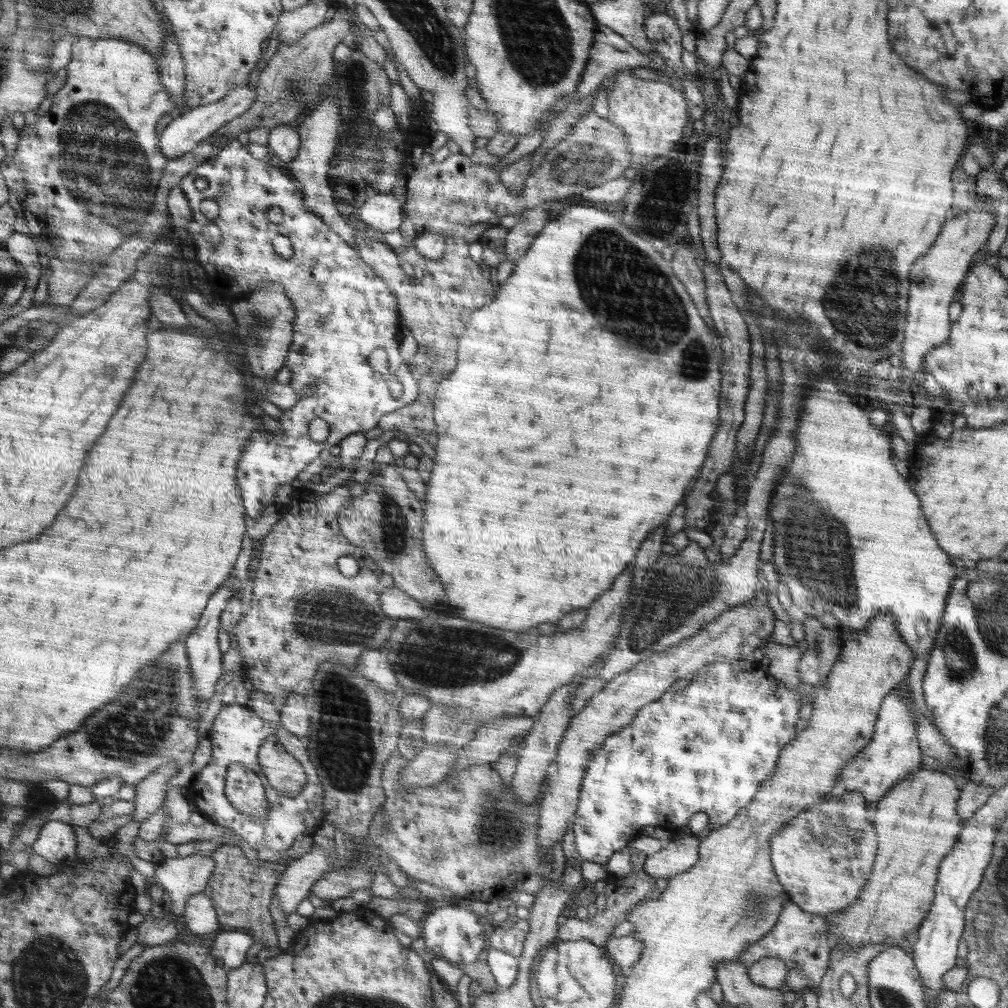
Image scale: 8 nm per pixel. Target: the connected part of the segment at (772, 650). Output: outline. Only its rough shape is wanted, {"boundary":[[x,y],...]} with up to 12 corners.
{"boundary":[[773,639],[760,646],[771,673],[786,686],[799,686],[797,646]]}

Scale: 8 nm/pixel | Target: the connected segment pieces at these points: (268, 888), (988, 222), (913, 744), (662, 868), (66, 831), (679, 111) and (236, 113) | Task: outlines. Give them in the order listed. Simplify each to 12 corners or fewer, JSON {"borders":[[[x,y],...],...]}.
{"borders":[[[239,845],[211,853],[210,899],[221,931],[248,929],[278,947],[269,912],[297,858],[252,864]],[[974,201],[912,265],[906,375],[948,340],[949,307],[994,225]],[[891,691],[872,740],[831,795],[860,792],[873,813],[918,774],[917,718]],[[696,835],[670,839],[643,871],[670,879],[699,862]],[[44,823],[34,853],[60,867],[78,861],[70,824]],[[627,71],[608,120],[627,134],[631,168],[678,146],[685,93]],[[248,83],[190,109],[161,132],[167,160],[190,153],[256,100]]]}

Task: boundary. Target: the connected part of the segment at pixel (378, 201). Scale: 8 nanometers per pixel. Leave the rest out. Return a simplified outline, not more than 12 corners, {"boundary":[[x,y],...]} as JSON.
{"boundary":[[392,192],[374,194],[360,220],[384,234],[399,230],[403,212]]}

